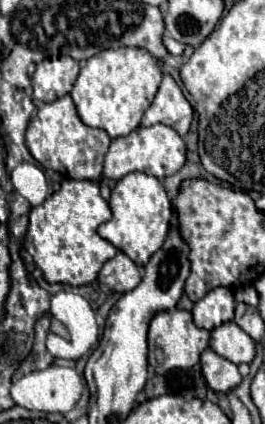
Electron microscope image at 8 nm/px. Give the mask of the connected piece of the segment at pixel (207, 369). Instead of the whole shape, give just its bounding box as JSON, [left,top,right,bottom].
[201,348,241,392]

